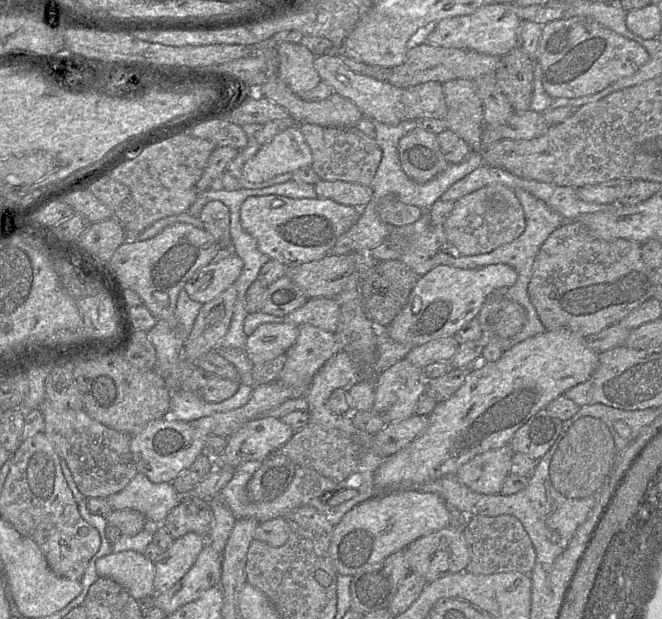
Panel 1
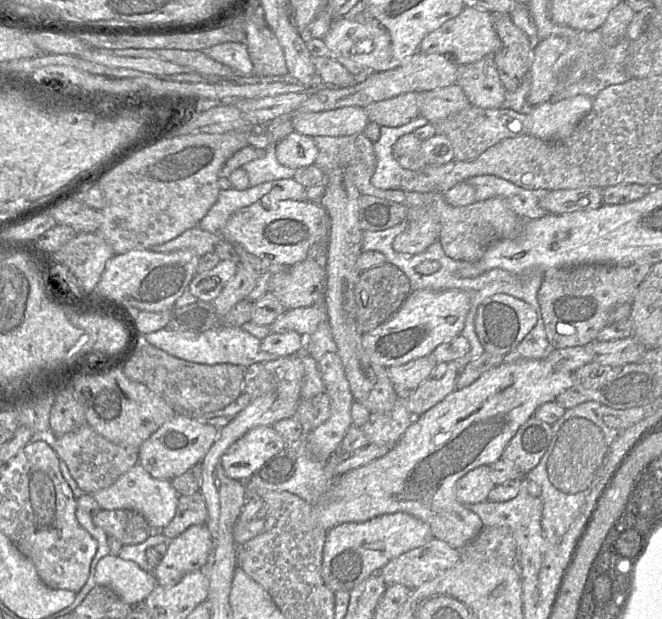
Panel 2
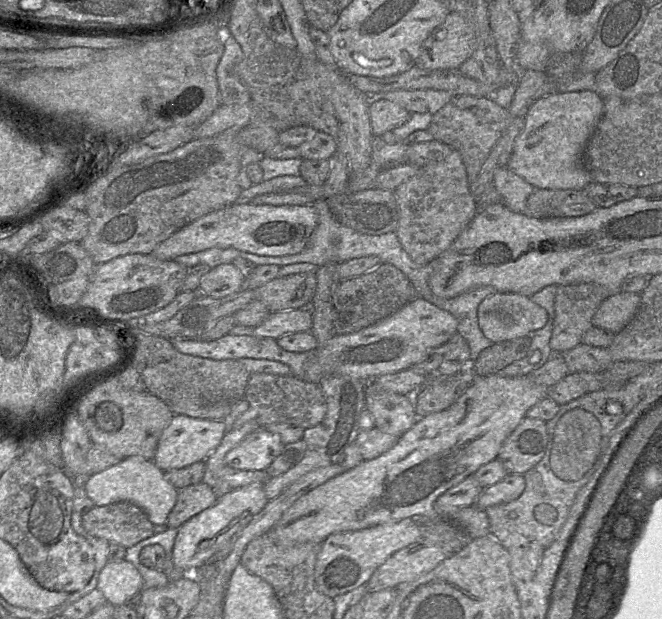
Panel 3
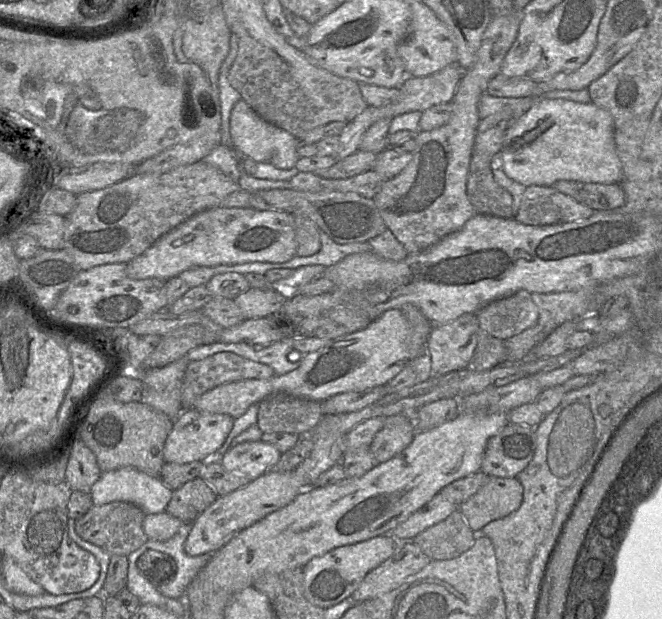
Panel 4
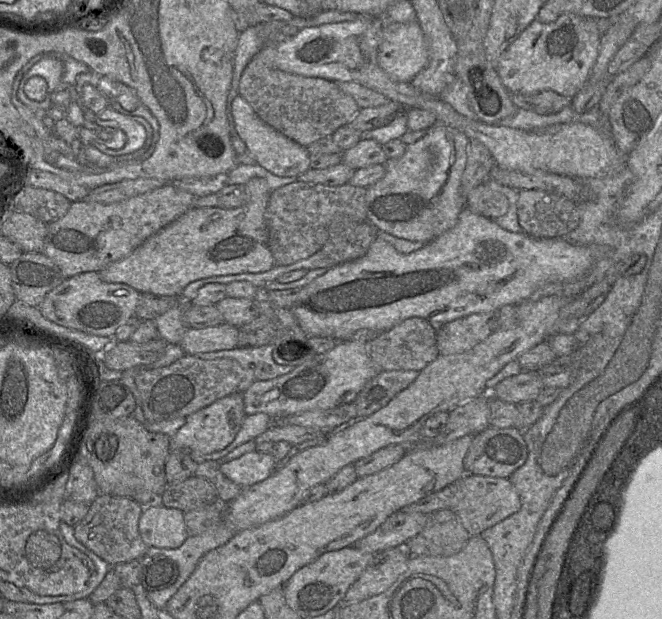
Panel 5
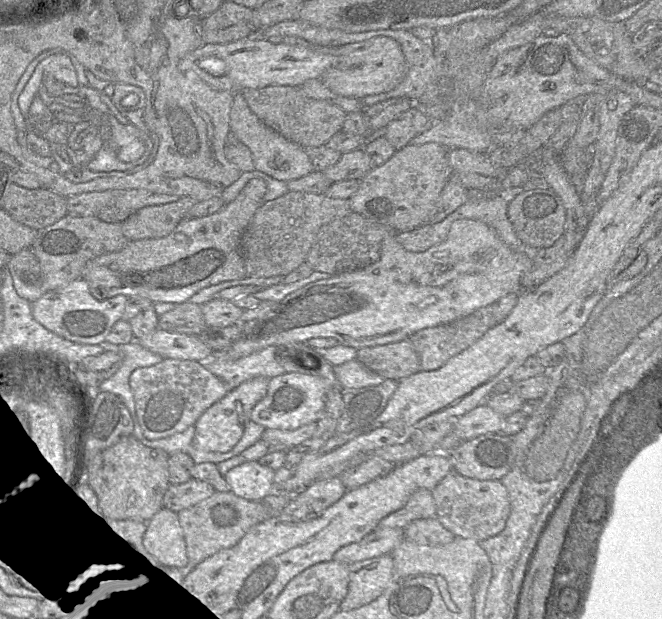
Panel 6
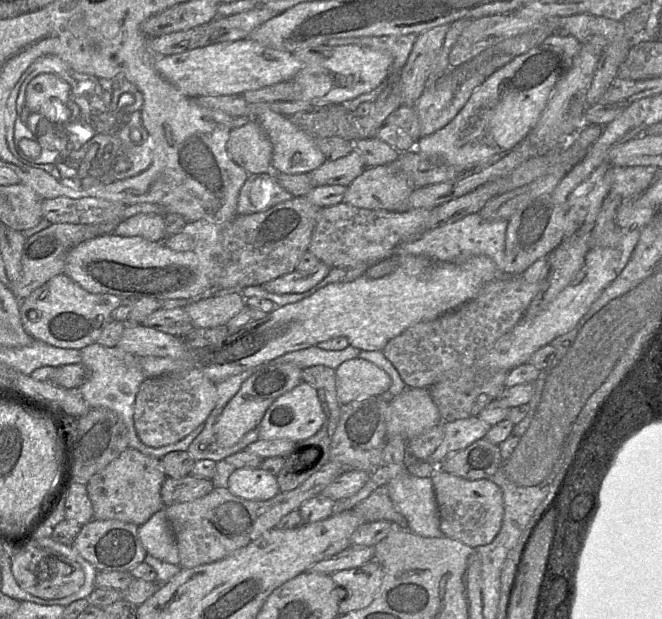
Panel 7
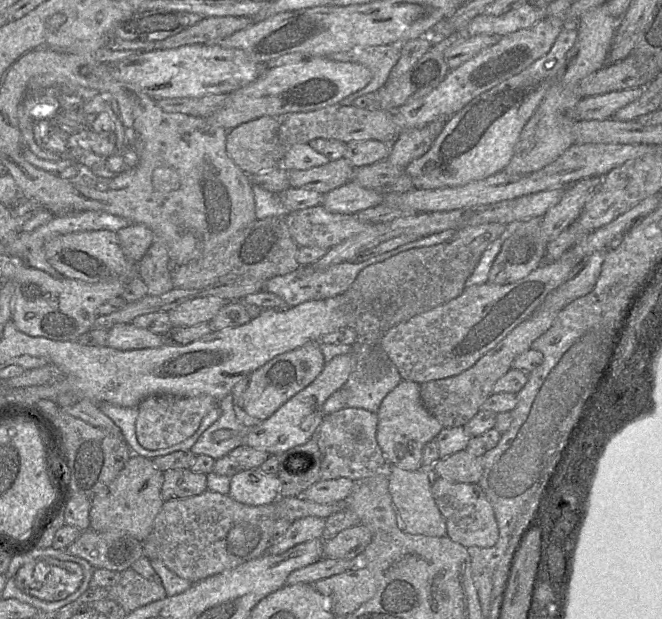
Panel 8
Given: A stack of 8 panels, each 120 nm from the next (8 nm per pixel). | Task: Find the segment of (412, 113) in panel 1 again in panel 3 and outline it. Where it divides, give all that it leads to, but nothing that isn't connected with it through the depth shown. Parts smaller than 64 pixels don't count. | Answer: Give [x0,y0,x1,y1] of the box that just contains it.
[368,98,411,137]

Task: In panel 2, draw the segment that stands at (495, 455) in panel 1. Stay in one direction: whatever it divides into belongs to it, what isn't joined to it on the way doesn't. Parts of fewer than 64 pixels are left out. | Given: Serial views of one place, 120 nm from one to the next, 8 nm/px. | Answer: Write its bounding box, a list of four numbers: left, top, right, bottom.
[456,465,494,505]

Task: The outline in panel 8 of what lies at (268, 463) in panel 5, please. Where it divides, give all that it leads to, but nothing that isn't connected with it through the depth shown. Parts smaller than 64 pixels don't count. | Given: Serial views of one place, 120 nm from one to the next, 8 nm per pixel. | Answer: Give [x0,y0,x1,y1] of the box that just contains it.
[230,469,280,506]

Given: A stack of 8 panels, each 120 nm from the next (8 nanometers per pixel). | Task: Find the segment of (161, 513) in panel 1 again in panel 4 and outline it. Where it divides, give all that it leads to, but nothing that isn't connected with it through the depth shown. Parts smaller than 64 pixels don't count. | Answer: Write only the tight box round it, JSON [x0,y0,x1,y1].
[90,466,173,515]

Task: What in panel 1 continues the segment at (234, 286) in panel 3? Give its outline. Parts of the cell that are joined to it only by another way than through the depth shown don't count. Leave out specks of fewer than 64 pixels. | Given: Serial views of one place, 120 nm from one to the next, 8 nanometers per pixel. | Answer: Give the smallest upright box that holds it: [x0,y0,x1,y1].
[183,254,243,303]

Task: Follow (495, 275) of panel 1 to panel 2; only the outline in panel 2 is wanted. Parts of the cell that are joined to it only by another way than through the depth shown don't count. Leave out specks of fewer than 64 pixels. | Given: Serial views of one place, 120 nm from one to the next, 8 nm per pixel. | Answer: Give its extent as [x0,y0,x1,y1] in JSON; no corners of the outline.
[362,290,470,368]

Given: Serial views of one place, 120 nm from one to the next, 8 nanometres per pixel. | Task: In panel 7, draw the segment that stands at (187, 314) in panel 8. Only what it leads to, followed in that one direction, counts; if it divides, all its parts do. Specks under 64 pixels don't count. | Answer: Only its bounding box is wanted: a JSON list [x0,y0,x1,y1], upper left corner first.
[185,292,246,328]

